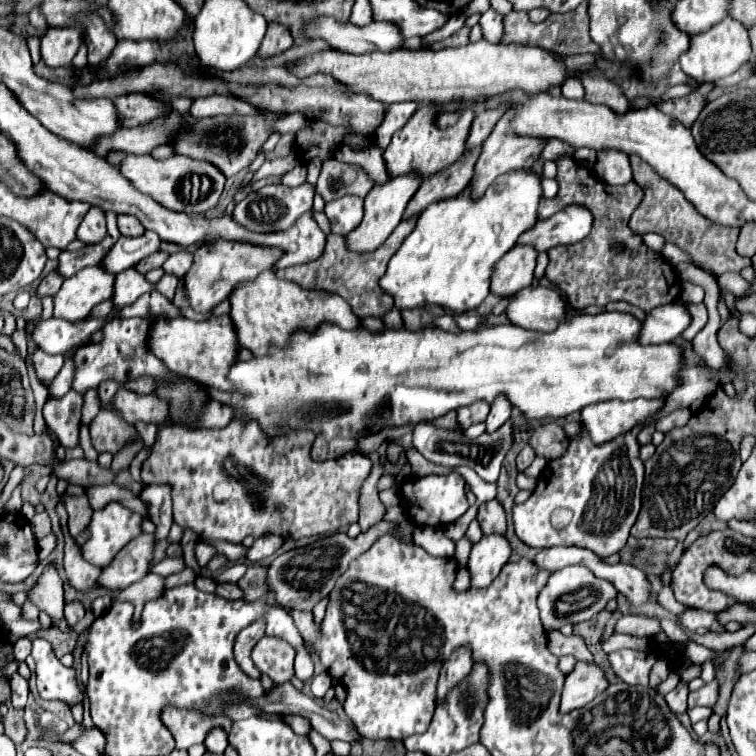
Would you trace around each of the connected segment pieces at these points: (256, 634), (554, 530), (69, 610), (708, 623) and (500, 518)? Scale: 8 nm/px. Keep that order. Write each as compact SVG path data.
M255 622L249 628L243 628L235 640L235 660L239 664L239 668L251 676L251 678L261 678L261 672L255 668L253 660L251 660L251 650L257 644L257 640L265 634L265 624L263 622Z
M581 426L579 436L569 436L567 452L565 452L563 456L551 460L551 462L545 466L545 470L539 474L539 482L537 482L537 486L535 486L531 498L529 498L527 502L519 504L519 506L513 506L513 526L515 526L517 538L519 538L523 544L527 544L527 546L531 546L531 548L539 548L539 550L543 550L543 548L553 548L553 546L579 546L579 548L587 548L587 550L595 552L595 554L601 556L601 558L607 558L607 556L611 556L611 554L617 554L617 552L627 544L629 530L631 530L631 526L635 524L637 514L639 514L639 508L641 508L643 462L641 462L641 458L639 458L637 434L639 434L639 428L635 428L635 430L631 430L631 432L627 432L627 434L619 436L619 438L615 438L615 440L611 440L611 442L607 442L607 444L601 444L601 446L597 446L597 444L593 444L593 442L589 440L589 434L585 432L583 426Z
M79 600L67 602L63 614L65 614L65 622L67 622L69 626L73 626L73 624L77 624L77 622L85 616L85 606L83 606Z
M691 609L679 614L678 618L681 625L691 631L696 631L702 627L708 628L712 632L722 632L725 630L712 612Z
M497 500L481 504L477 520L483 534L505 534L505 510Z

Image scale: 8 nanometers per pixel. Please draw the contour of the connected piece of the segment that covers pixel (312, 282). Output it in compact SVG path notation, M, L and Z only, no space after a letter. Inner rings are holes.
M415 214L415 216L407 218L407 220L401 220L401 224L395 228L395 232L375 252L371 252L371 254L369 252L367 254L351 252L347 248L347 242L345 242L343 236L329 234L327 236L325 252L323 252L323 256L319 260L309 262L309 264L301 264L301 266L291 266L291 268L285 268L285 270L277 270L275 274L279 278L291 280L291 282L295 282L295 284L299 284L301 288L307 288L307 290L325 290L325 292L343 296L343 300L349 302L351 310L359 318L363 318L363 316L375 316L375 318L379 318L387 310L393 308L393 298L391 298L391 294L387 294L379 286L379 280L385 274L387 262L391 260L391 256L397 252L397 248L405 240L405 236L415 228L417 218L419 218L419 214Z

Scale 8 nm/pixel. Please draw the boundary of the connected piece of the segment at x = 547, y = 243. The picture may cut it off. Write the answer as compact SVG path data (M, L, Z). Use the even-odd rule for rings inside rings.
M567 206L555 216L539 220L533 228L521 234L517 244L531 244L539 252L559 244L575 244L591 232L593 216L583 206Z

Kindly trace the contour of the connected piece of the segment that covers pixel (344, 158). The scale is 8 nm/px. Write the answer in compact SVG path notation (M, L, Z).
M375 144L363 152L351 152L349 148L339 148L335 152L335 158L341 162L359 164L375 184L385 184L389 180L385 160L383 160L383 150Z

